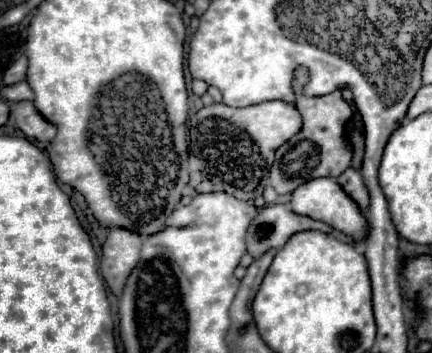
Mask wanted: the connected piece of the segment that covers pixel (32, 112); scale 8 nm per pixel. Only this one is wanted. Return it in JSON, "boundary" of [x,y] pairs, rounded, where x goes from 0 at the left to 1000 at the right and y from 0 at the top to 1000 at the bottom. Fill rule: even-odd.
{"boundary":[[[46,286],[37,297],[37,354],[60,388],[97,399],[97,405],[120,399],[130,382],[130,360],[102,331],[93,331],[74,286]]]}

